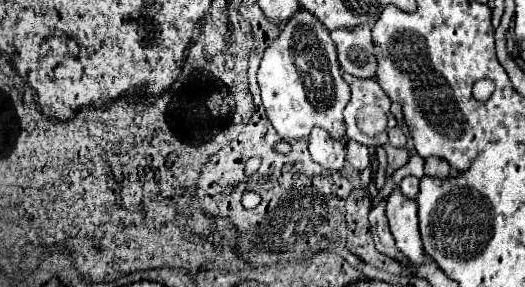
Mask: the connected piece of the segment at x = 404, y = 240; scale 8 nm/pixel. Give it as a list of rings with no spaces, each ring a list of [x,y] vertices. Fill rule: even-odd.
[[[394,189],[388,197],[386,217],[390,221],[390,233],[396,241],[398,251],[414,265],[424,263],[422,239],[418,233],[418,213],[416,203],[412,199],[404,199],[400,189]]]

